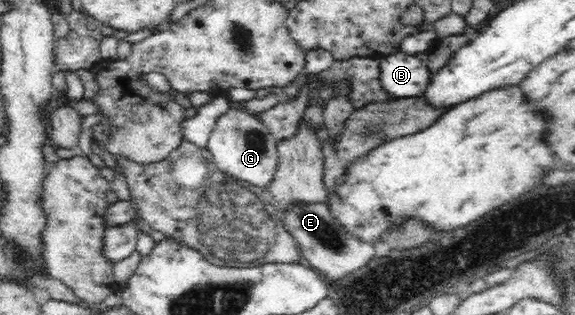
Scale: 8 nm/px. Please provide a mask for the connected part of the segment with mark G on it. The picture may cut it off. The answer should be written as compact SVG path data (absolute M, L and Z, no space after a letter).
M230 107L216 120L205 147L220 171L236 177L238 181L244 180L248 184L264 188L273 180L278 165L276 142L269 129L253 114Z

